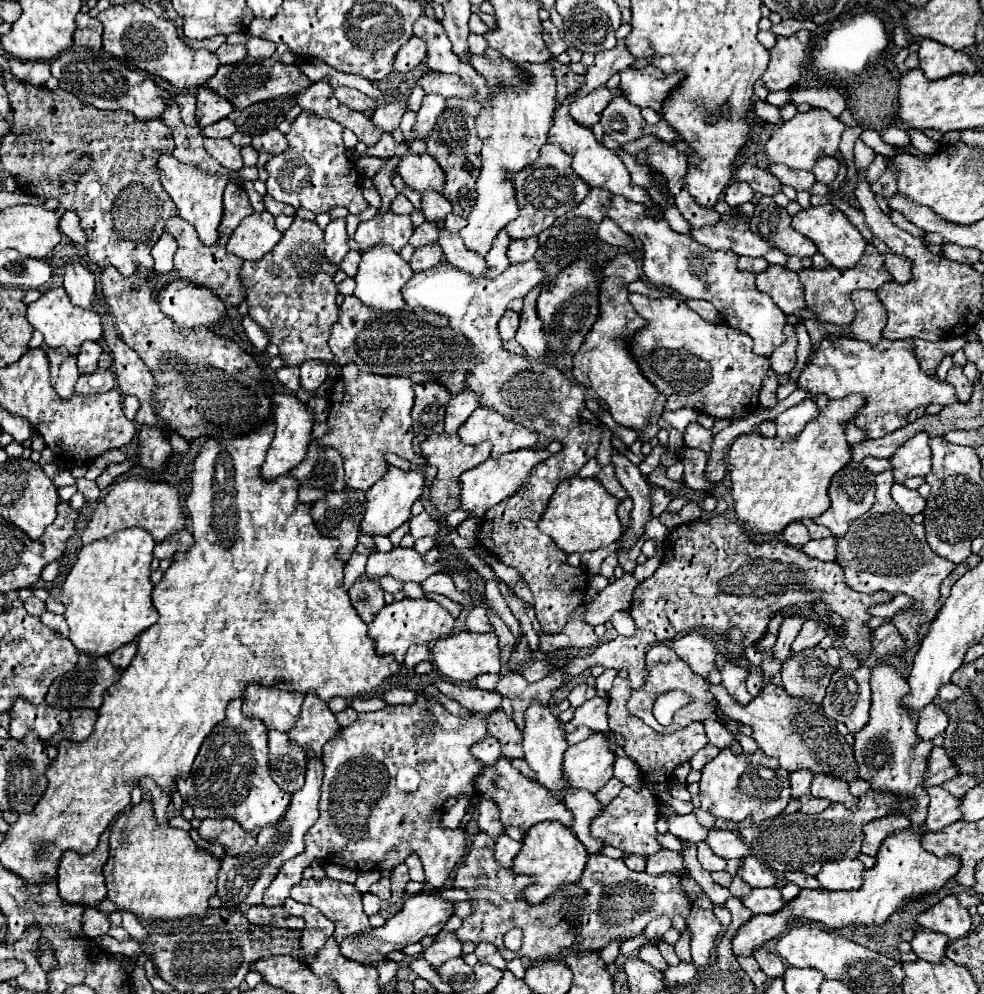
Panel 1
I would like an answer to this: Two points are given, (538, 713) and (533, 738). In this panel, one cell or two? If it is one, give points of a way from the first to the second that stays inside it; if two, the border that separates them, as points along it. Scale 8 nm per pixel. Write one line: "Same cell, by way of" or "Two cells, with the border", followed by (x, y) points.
Same cell, by way of (530, 725)

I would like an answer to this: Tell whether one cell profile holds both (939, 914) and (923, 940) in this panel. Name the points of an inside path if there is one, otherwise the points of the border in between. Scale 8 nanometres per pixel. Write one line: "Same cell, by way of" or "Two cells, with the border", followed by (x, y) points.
Two cells, with the border (919, 928), (928, 931), (933, 931), (934, 933), (943, 933), (944, 935), (947, 935), (949, 937), (950, 941)

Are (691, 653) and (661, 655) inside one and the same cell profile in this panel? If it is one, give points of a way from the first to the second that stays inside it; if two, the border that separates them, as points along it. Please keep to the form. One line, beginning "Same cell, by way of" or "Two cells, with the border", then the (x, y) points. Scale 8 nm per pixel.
Two cells, with the border (670, 644), (676, 655), (679, 655), (680, 659), (688, 663), (692, 671), (695, 671), (698, 675), (703, 675), (704, 679), (707, 679), (711, 684)

